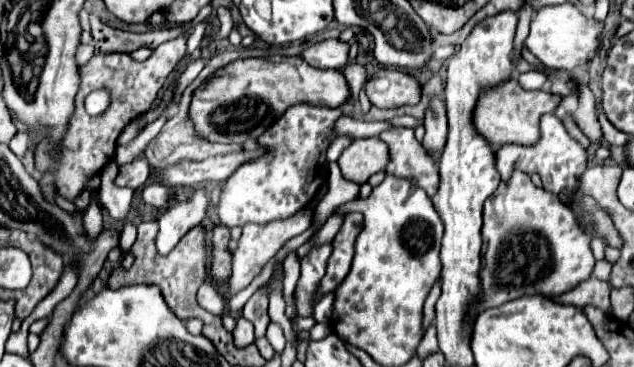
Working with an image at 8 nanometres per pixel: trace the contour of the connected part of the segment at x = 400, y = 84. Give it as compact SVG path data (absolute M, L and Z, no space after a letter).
M379 68L365 82L367 98L377 108L397 108L403 104L417 104L421 96L419 82L403 70Z

